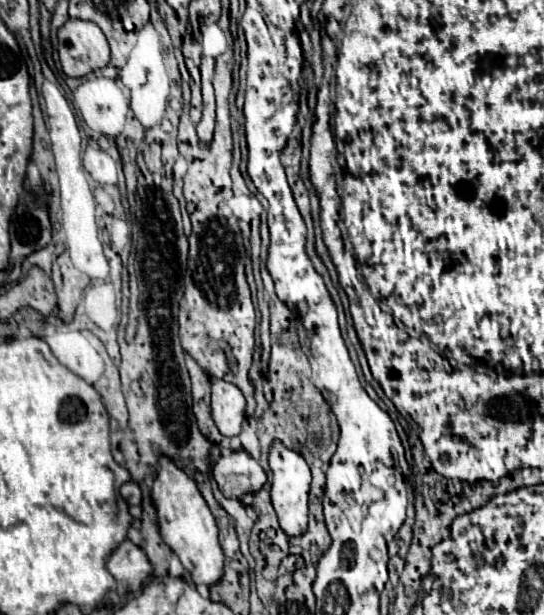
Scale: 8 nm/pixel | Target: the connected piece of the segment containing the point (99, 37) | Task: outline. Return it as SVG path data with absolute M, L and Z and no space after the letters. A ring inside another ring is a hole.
M69 19L57 37L59 59L67 77L85 77L109 65L109 43L95 23Z

